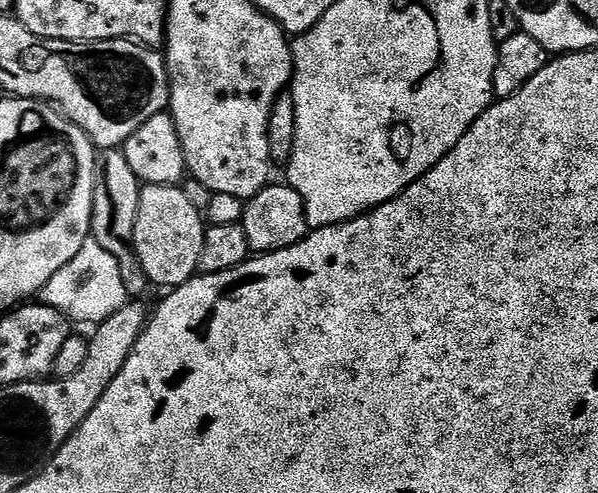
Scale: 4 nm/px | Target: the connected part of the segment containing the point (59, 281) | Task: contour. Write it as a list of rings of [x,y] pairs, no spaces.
[[[92,238],[80,246],[80,254],[76,254],[68,266],[52,274],[50,281],[41,290],[40,300],[41,303],[60,310],[75,325],[90,324],[89,326],[104,323],[112,318],[112,314],[116,314],[116,310],[128,303],[124,278],[120,278],[120,266],[116,258],[112,258],[112,254],[108,254],[108,250],[104,250],[104,246]]]

